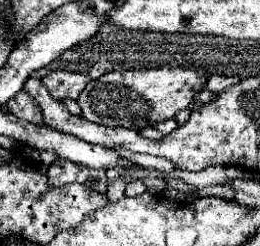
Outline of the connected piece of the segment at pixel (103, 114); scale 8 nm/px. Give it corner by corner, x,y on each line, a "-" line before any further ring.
182,67
116,70
96,80
90,80
80,94
78,104
82,108
82,116
90,122
142,130
156,122
170,120
180,110
188,108
194,96
204,88
206,78
208,74
204,72
186,70

